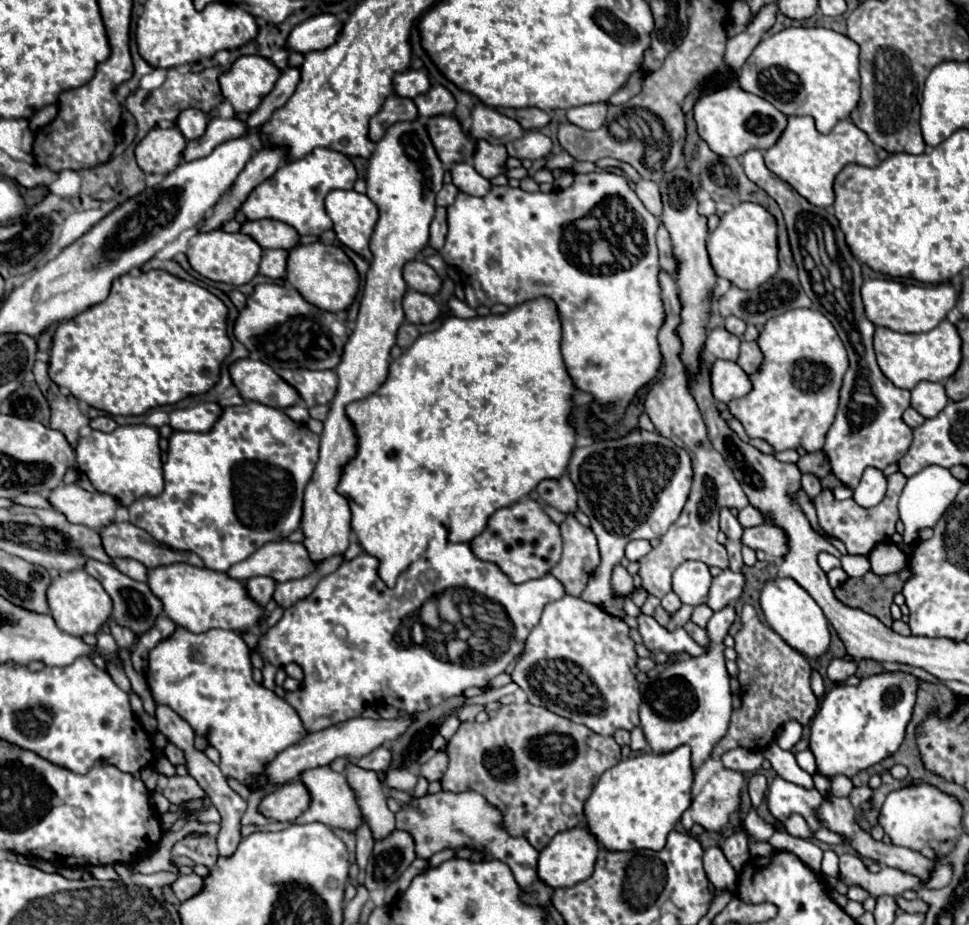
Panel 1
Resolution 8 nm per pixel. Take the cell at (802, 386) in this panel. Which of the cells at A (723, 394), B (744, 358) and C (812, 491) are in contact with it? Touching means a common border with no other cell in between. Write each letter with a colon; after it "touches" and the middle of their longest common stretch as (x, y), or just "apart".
A: touches (744, 394)
B: touches (762, 357)
C: apart

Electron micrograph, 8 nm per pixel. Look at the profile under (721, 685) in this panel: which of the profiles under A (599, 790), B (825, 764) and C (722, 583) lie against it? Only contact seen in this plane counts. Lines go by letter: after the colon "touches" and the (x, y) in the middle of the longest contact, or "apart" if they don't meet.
A: touches (678, 748)
B: apart
C: touches (723, 607)

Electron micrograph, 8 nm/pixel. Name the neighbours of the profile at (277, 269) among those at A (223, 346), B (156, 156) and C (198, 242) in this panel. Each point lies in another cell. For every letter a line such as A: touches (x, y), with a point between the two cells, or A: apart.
A: apart
B: apart
C: touches (260, 260)

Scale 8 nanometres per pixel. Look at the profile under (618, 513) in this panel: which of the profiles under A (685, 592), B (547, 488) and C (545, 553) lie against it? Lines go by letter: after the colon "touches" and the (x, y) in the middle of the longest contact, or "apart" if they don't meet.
A: apart
B: touches (575, 487)
C: apart

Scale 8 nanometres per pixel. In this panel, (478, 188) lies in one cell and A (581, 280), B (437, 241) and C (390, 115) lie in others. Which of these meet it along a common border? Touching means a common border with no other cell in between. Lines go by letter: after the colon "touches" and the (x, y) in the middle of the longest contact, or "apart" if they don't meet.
A: touches (477, 195)
B: apart
C: apart

